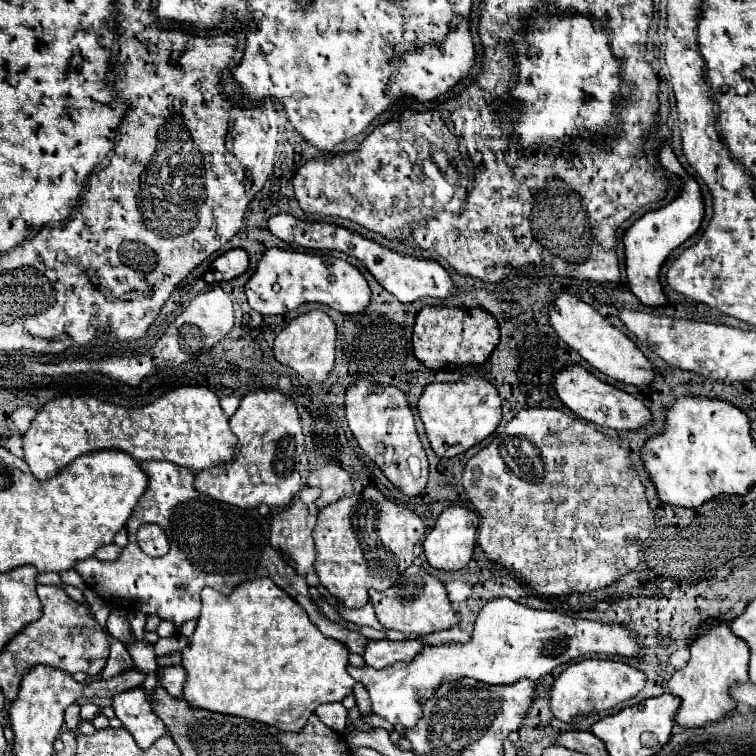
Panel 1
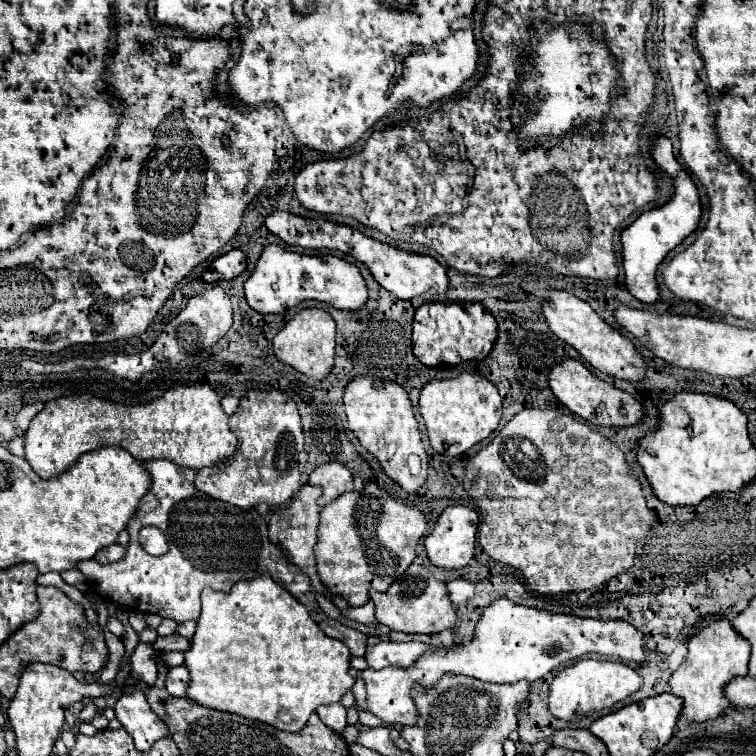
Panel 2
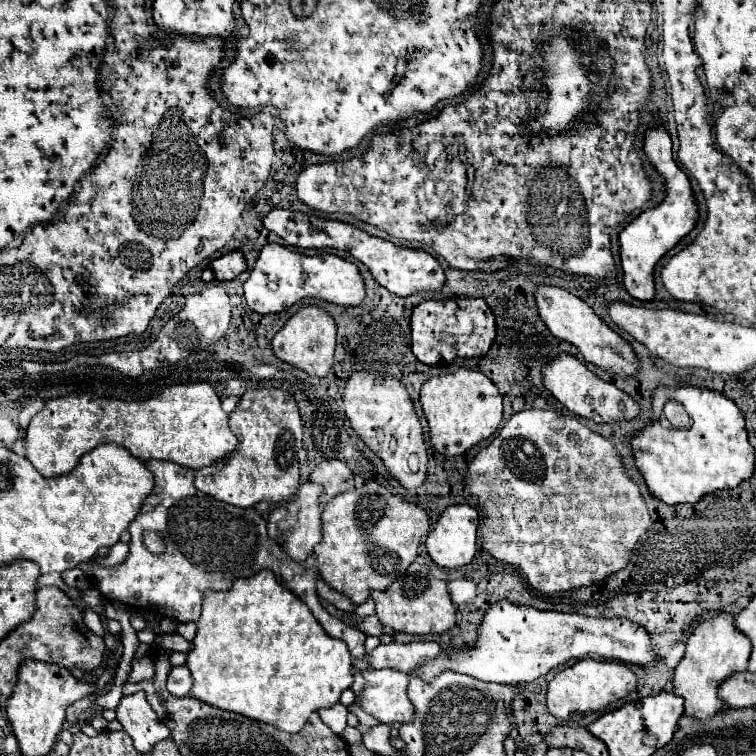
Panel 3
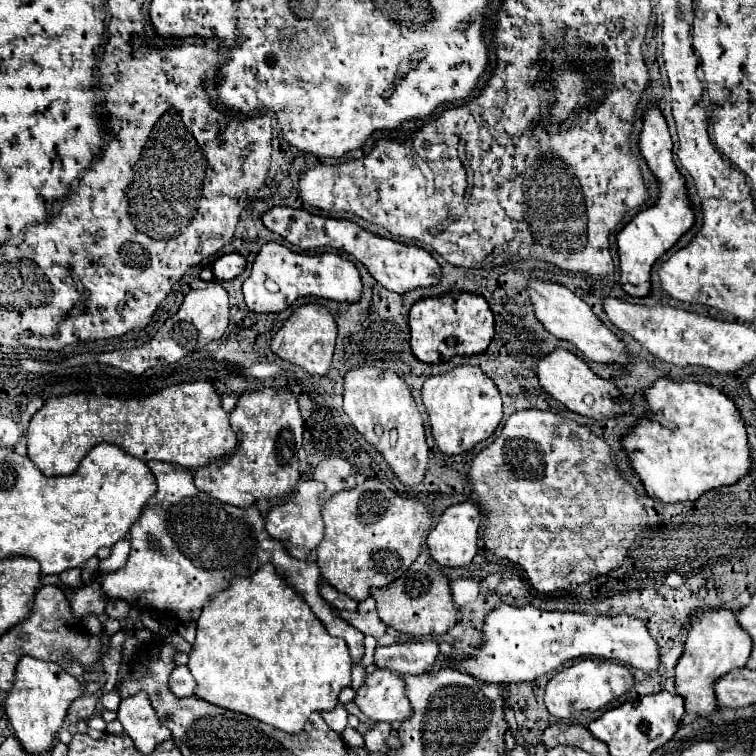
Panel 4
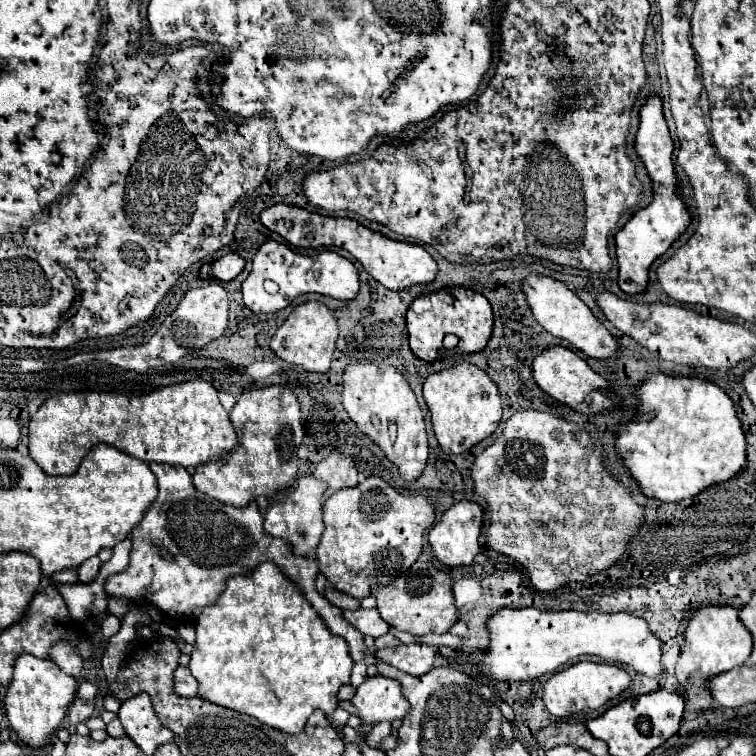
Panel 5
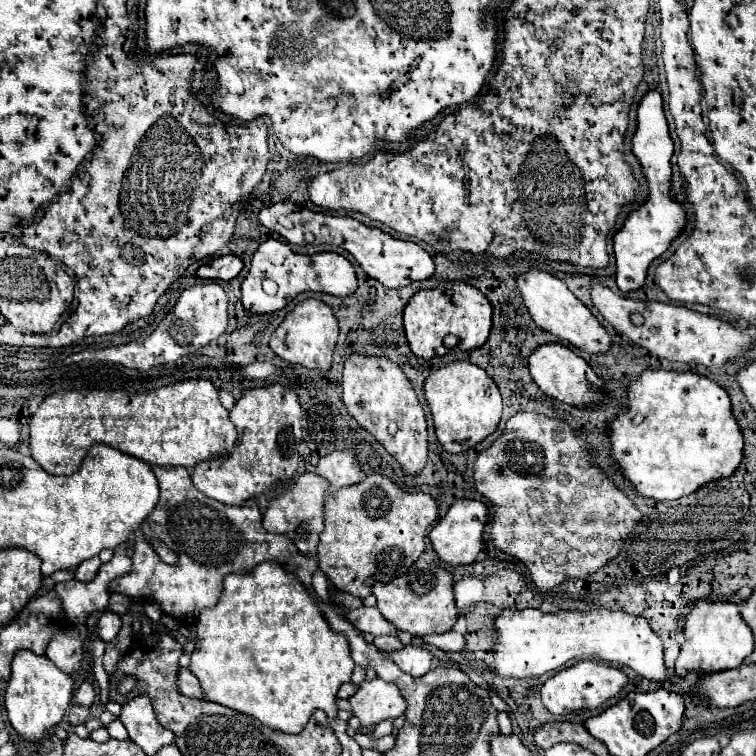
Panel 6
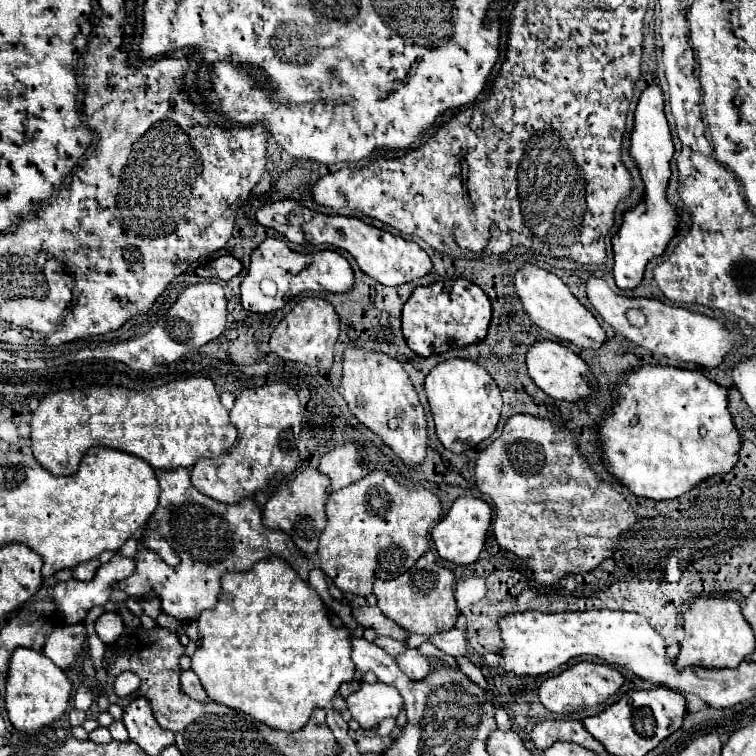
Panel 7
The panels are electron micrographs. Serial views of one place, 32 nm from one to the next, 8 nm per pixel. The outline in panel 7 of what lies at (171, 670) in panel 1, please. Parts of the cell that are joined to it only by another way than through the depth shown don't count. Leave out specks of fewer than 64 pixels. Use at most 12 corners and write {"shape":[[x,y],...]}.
{"shape":[[192,670],[182,672],[180,684],[190,698],[212,702]]}

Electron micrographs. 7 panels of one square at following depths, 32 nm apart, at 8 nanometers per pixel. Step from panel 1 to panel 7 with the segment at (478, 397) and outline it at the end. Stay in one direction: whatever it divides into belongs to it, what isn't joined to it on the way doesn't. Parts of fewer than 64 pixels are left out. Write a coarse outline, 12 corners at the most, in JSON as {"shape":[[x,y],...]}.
{"shape":[[466,358],[428,372],[424,388],[448,450],[496,430],[502,396]]}

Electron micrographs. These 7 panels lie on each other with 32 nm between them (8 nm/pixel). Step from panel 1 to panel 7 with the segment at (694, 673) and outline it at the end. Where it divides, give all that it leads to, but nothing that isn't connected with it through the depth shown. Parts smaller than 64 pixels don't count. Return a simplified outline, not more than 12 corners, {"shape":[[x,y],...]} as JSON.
{"shape":[[728,596],[684,610],[686,666],[736,668],[752,628]]}

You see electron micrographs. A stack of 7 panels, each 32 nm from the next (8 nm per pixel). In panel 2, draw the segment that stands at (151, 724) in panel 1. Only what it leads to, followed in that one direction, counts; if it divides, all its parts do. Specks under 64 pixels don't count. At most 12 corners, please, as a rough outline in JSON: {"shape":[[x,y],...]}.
{"shape":[[144,692],[122,694],[114,712],[140,752],[170,734]]}

